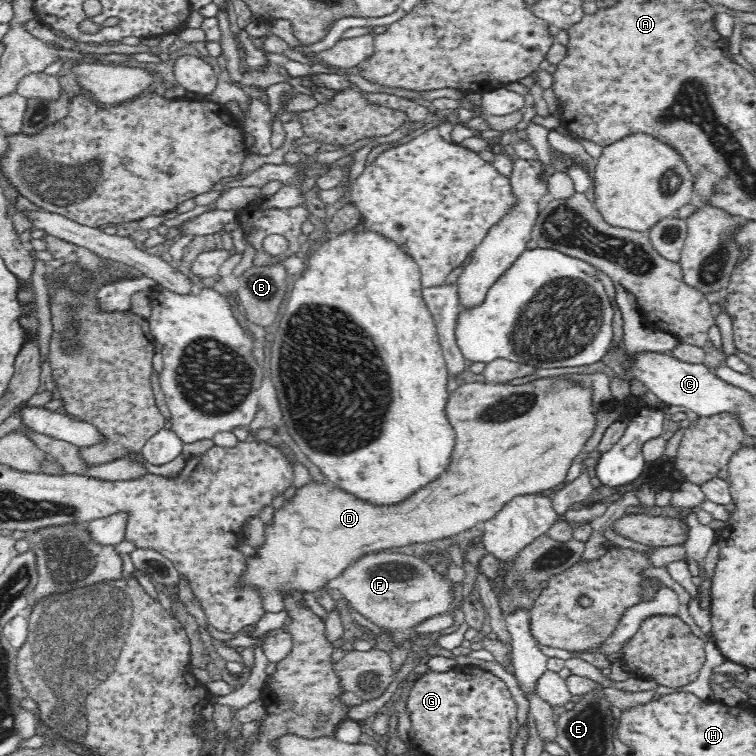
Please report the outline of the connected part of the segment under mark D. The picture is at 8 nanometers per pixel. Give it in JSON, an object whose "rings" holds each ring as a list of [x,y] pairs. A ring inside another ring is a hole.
{"rings":[[[540,378],[522,386],[509,386],[503,383],[480,382],[464,383],[462,381],[455,383],[451,390],[446,406],[443,408],[447,423],[453,428],[456,438],[454,440],[454,450],[450,456],[450,466],[448,470],[444,470],[442,478],[434,478],[432,482],[428,482],[426,486],[422,486],[420,490],[416,490],[416,494],[410,494],[408,498],[404,498],[404,502],[396,502],[392,506],[376,506],[370,502],[364,502],[362,498],[356,498],[354,494],[348,494],[336,486],[332,486],[330,482],[322,482],[322,480],[310,480],[304,485],[298,487],[290,498],[284,499],[282,506],[275,508],[270,523],[264,523],[264,541],[254,547],[254,554],[245,555],[245,567],[243,573],[240,573],[240,580],[236,582],[236,589],[253,589],[259,594],[259,599],[263,610],[266,613],[280,612],[284,607],[284,593],[292,594],[293,591],[301,593],[316,592],[323,593],[326,585],[351,564],[353,560],[360,558],[368,553],[376,551],[386,551],[390,548],[398,548],[416,544],[417,542],[430,542],[432,540],[446,539],[449,537],[460,538],[465,530],[480,527],[482,522],[492,518],[508,501],[511,501],[517,494],[530,494],[540,492],[563,482],[572,464],[573,458],[582,452],[587,439],[592,434],[596,423],[595,413],[592,405],[593,391],[585,388],[584,384],[567,382],[559,380],[559,378]]]}

